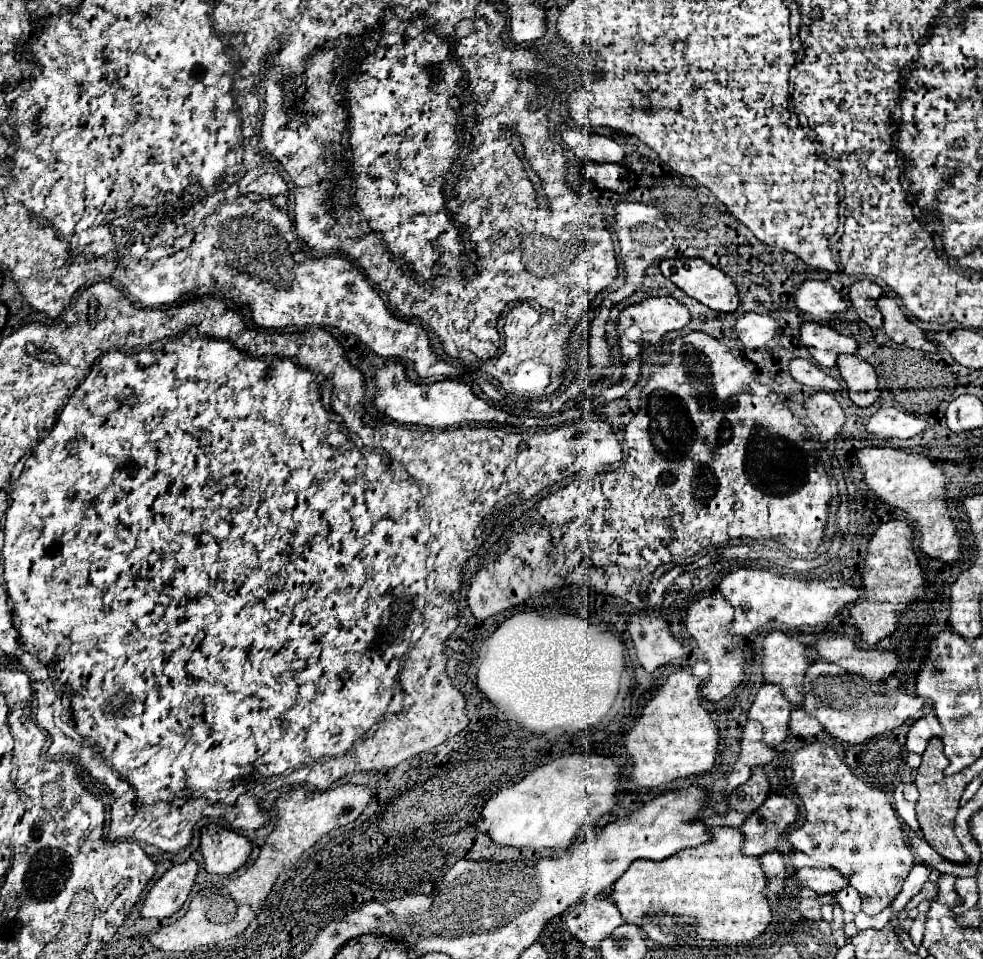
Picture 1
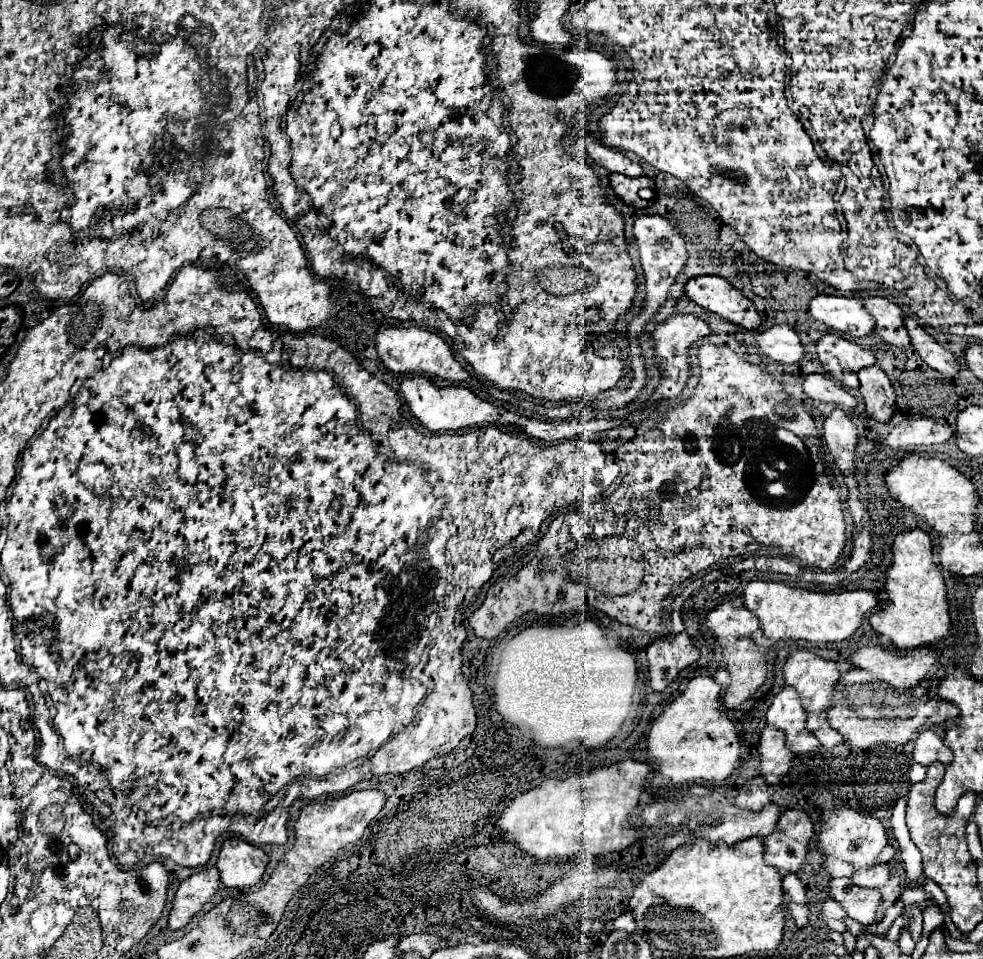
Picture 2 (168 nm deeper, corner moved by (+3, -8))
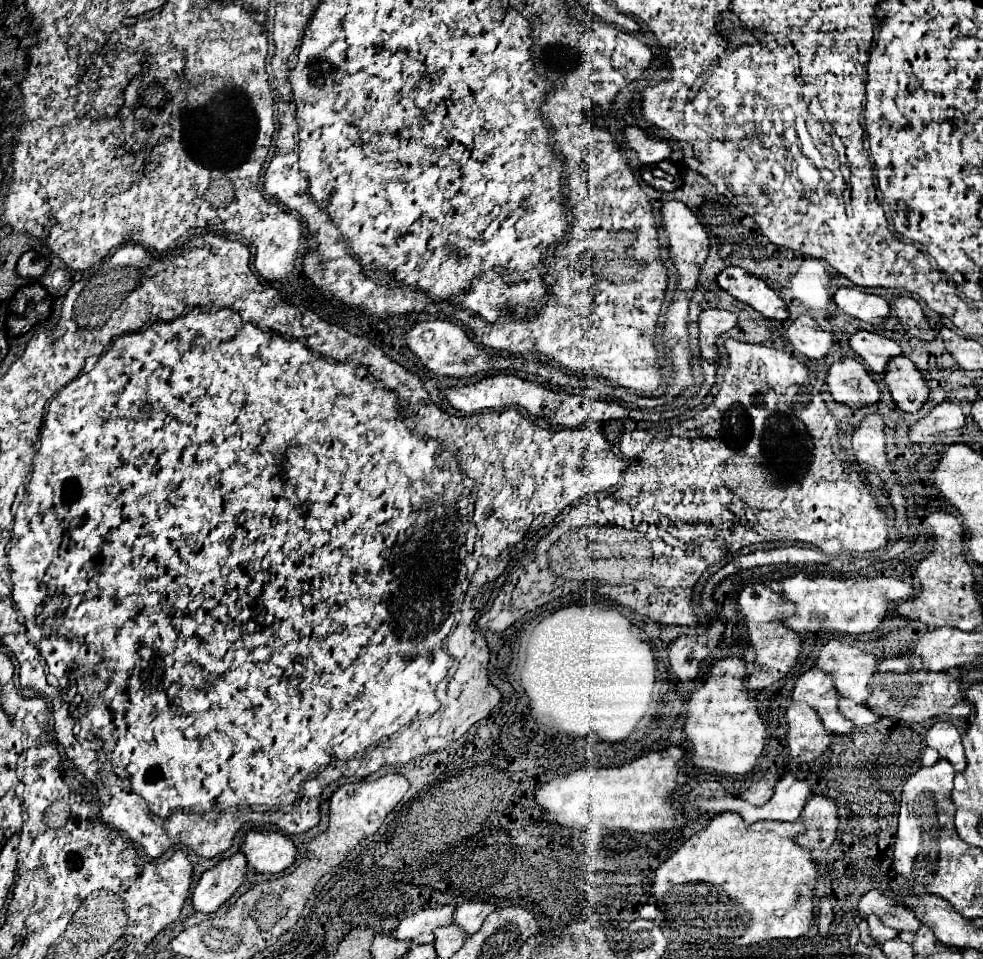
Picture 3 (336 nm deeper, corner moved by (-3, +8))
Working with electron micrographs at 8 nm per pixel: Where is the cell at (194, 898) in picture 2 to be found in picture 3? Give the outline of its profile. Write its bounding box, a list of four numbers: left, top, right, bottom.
[193,852,247,914]

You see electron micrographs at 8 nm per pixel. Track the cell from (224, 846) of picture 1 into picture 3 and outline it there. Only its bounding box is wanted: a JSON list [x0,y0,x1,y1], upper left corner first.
[241,830,297,874]

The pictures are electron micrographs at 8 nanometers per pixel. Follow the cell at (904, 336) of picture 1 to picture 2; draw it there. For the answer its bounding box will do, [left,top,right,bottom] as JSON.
[905,318,959,380]

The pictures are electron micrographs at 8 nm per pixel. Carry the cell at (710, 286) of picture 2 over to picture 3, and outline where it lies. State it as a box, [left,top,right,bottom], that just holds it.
[717,266,789,320]

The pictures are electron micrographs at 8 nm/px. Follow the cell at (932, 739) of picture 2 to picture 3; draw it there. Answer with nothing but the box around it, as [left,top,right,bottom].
[927,722,967,772]

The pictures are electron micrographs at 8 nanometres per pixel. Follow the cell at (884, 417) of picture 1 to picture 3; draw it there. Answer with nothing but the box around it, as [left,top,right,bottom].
[909,402,967,444]

